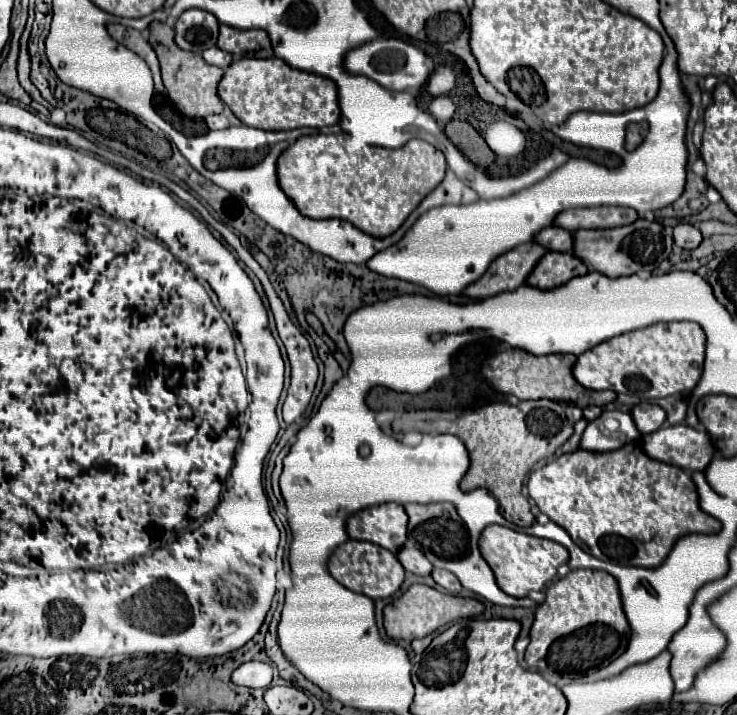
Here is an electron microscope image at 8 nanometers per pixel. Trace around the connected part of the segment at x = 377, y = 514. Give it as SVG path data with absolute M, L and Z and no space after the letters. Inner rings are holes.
M397 502L365 508L349 516L347 534L353 540L367 540L397 554L407 538L407 512Z

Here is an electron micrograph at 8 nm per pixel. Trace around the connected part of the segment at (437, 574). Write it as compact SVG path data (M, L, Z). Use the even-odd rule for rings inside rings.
M435 568L431 576L433 576L433 580L435 580L441 588L445 588L445 590L451 592L451 594L459 594L459 592L463 590L463 586L459 584L459 580L457 580L451 572L447 572L447 570L439 570L439 568Z

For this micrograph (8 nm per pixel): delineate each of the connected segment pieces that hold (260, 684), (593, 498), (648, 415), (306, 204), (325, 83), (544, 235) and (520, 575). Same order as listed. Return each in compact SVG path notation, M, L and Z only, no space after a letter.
M245 662L233 672L233 682L247 688L269 688L273 670L265 662Z
M637 442L625 444L613 452L575 450L563 454L535 470L529 476L527 488L529 496L543 514L547 514L555 524L563 526L577 546L605 562L653 568L667 558L677 538L691 532L717 534L721 530L721 522L701 510L697 486L691 476L683 468L649 458Z
M643 402L643 404L633 406L631 416L633 416L641 434L651 434L651 432L659 430L667 420L665 410L653 402Z
M345 132L301 136L277 162L283 192L309 218L343 218L359 230L383 238L393 234L419 202L445 178L447 162L441 150L423 140L411 140L399 150L353 146Z
M281 58L235 60L219 82L219 98L245 126L261 130L293 130L303 126L323 128L339 122L335 82L325 76L295 70Z
M549 226L545 230L541 230L535 236L535 242L543 244L549 250L557 250L557 252L573 252L573 234L565 228L557 228L557 226Z
M507 526L485 528L479 540L479 548L481 548L483 558L491 566L499 588L505 594L515 596L515 598L523 598L531 590L545 590L547 584L555 580L557 568L569 560L569 552L565 546L553 540L545 540L545 538L537 538L537 536L511 530Z

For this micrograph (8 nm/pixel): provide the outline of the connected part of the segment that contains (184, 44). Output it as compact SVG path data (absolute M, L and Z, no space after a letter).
M191 8L191 10L185 10L177 18L177 24L175 24L175 42L183 50L201 54L205 48L211 48L211 46L217 44L217 36L219 36L219 20L211 12L207 12L207 10Z

